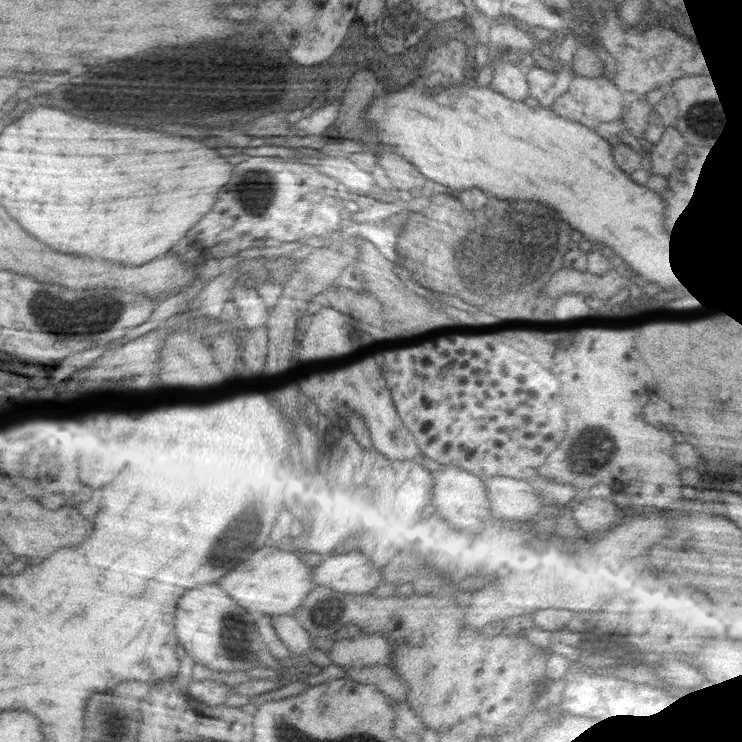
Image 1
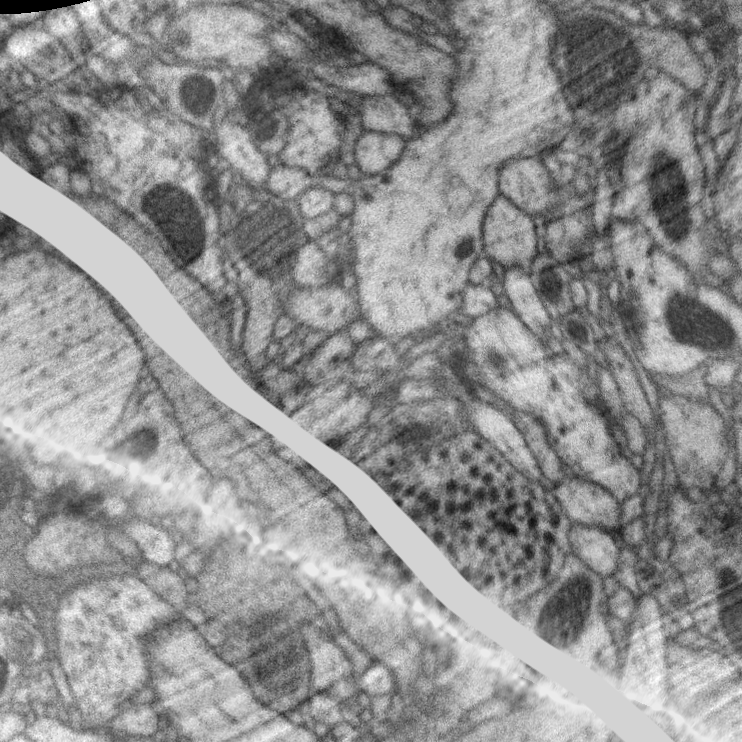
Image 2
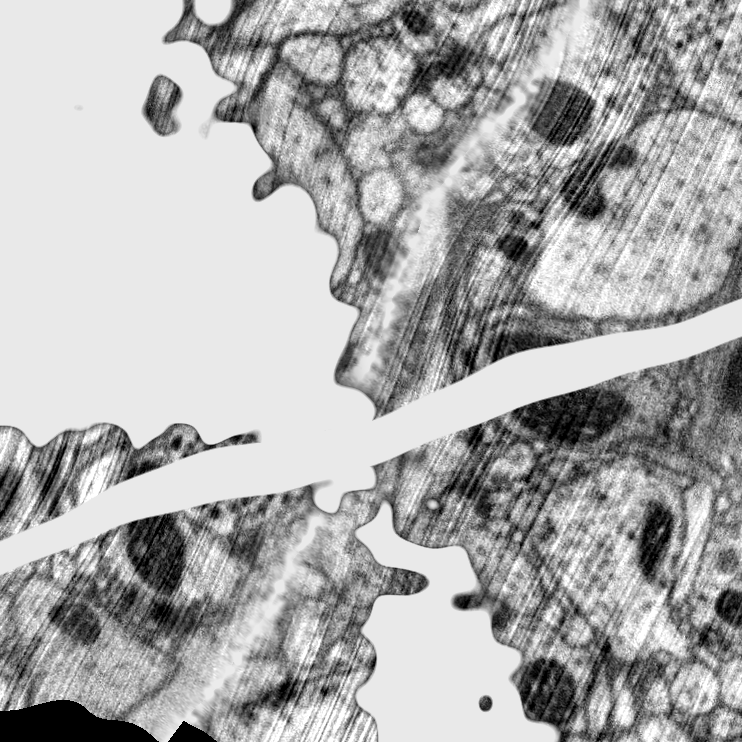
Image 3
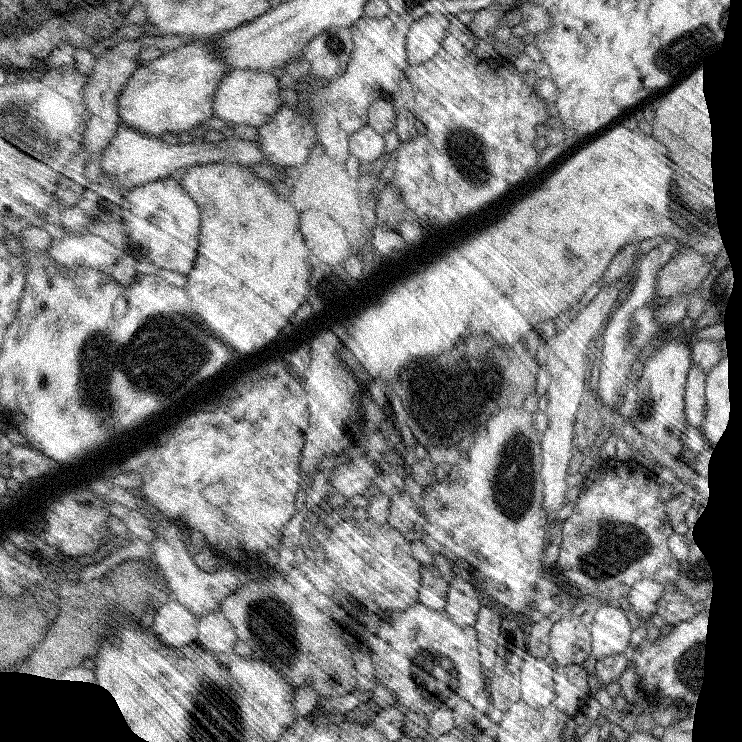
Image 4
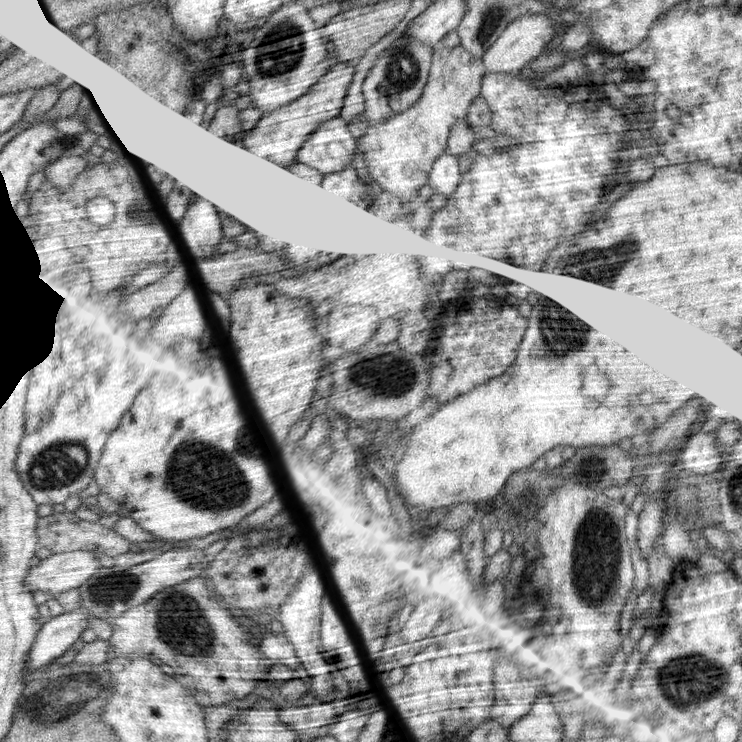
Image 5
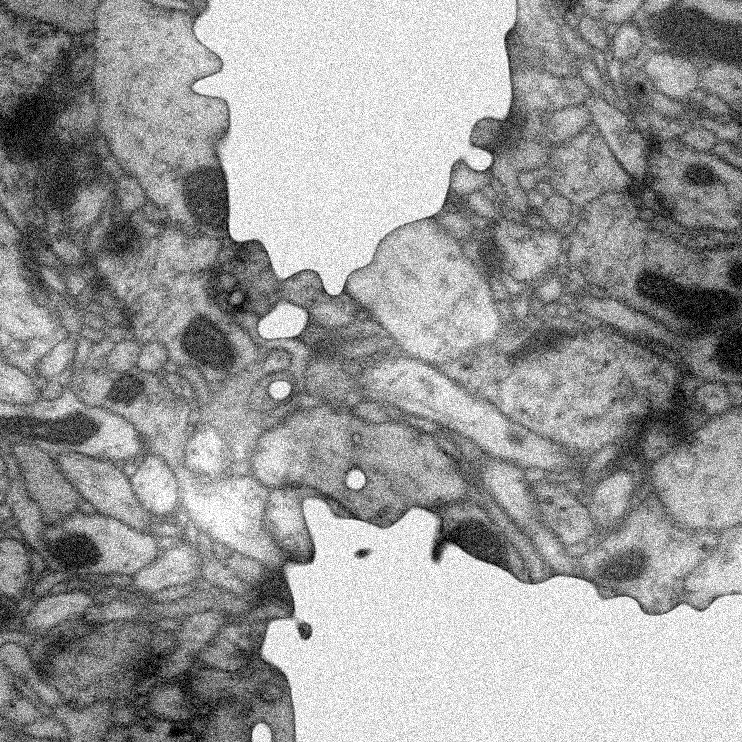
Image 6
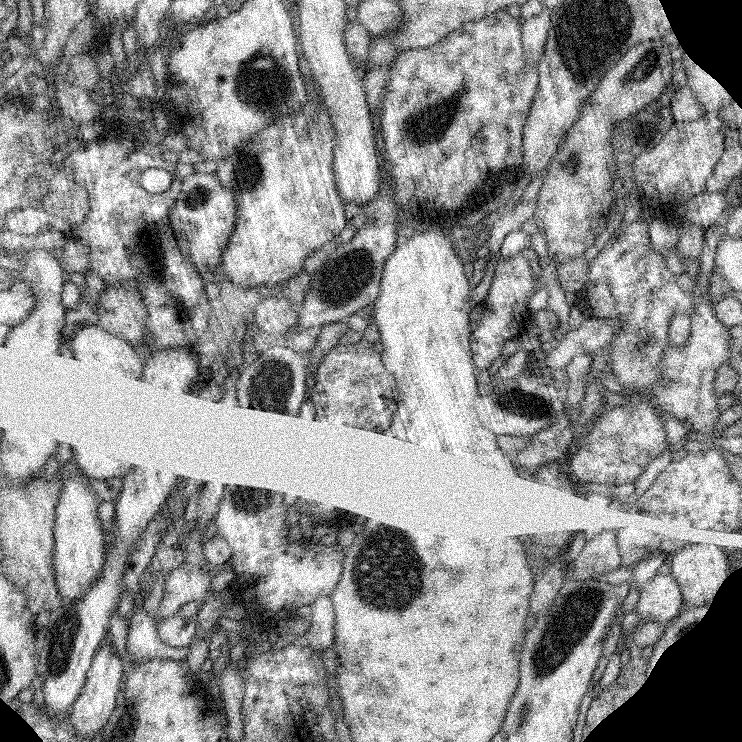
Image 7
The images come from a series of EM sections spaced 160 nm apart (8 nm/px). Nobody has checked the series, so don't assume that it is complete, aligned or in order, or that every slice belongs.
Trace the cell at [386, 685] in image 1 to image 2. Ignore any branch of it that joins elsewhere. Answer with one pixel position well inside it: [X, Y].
[693, 386]

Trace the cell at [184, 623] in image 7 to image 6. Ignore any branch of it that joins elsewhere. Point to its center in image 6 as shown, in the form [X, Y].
[50, 367]

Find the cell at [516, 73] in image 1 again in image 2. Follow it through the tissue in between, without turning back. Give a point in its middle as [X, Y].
[140, 720]

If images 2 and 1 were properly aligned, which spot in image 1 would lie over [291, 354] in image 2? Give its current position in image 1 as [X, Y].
[258, 354]

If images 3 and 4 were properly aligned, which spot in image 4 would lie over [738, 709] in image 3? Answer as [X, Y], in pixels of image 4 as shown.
[613, 657]

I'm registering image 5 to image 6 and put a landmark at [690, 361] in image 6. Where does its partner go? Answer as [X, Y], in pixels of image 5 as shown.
[364, 725]

